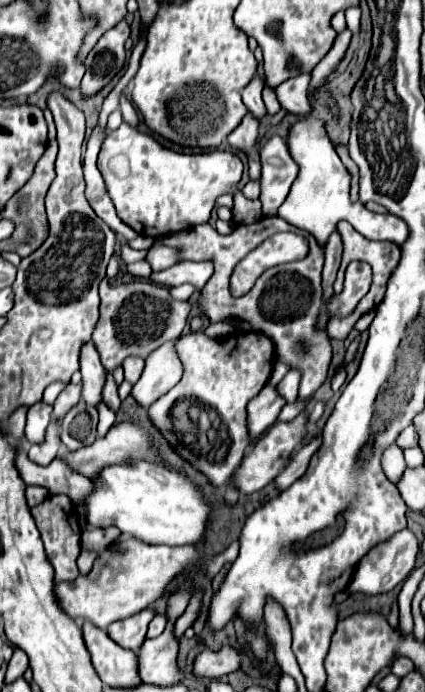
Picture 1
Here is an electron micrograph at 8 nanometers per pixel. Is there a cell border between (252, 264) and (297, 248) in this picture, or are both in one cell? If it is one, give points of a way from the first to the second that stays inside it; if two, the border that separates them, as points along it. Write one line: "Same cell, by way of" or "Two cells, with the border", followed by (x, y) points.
Same cell, by way of (258, 255), (270, 257)

